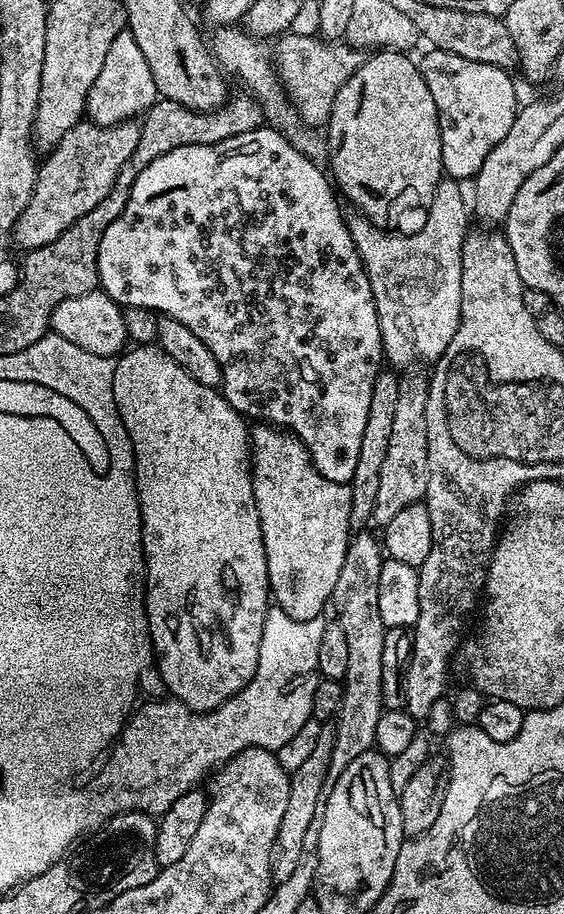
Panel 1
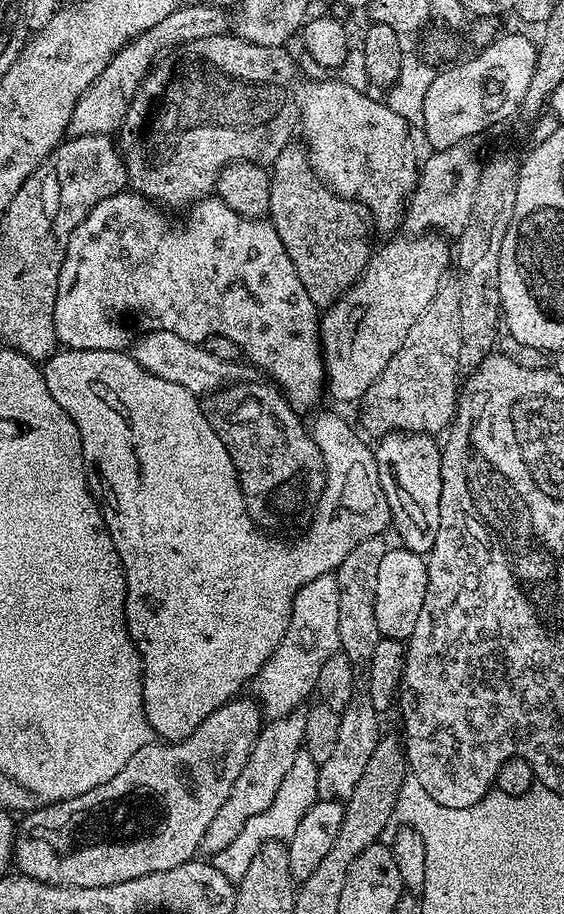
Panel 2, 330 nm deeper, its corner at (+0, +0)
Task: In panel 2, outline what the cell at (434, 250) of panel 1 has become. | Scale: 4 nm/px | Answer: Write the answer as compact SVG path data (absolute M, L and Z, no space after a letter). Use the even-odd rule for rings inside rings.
M340 78L335 80L320 80L317 84L312 84L308 88L308 93L303 93L302 103L300 106L300 122L298 125L299 131L304 131L304 137L302 137L303 143L308 150L308 161L312 164L312 169L320 175L321 180L328 185L332 191L337 192L338 195L346 197L348 200L356 200L360 204L366 205L372 215L372 223L377 229L380 228L384 232L392 232L401 223L402 216L407 203L408 197L412 195L412 191L416 188L416 177L418 175L418 156L412 153L412 140L408 137L408 130L410 130L410 123L401 114L396 114L394 110L390 108L387 102L381 102L380 104L376 100L371 100L368 94L363 91L353 88L344 84Z

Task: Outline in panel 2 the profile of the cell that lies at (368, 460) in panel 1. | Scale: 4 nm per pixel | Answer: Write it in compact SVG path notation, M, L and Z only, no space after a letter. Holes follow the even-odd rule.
M303 143L287 144L282 154L278 154L278 158L270 166L270 175L272 181L268 216L274 230L278 230L278 238L282 238L282 246L286 246L286 254L290 254L290 262L294 262L294 270L302 286L306 286L306 294L310 294L317 309L326 310L351 284L355 284L357 278L364 273L364 267L372 256L374 225L370 210L366 205L356 200L348 200L332 191L312 169L312 164L308 161L307 147Z

